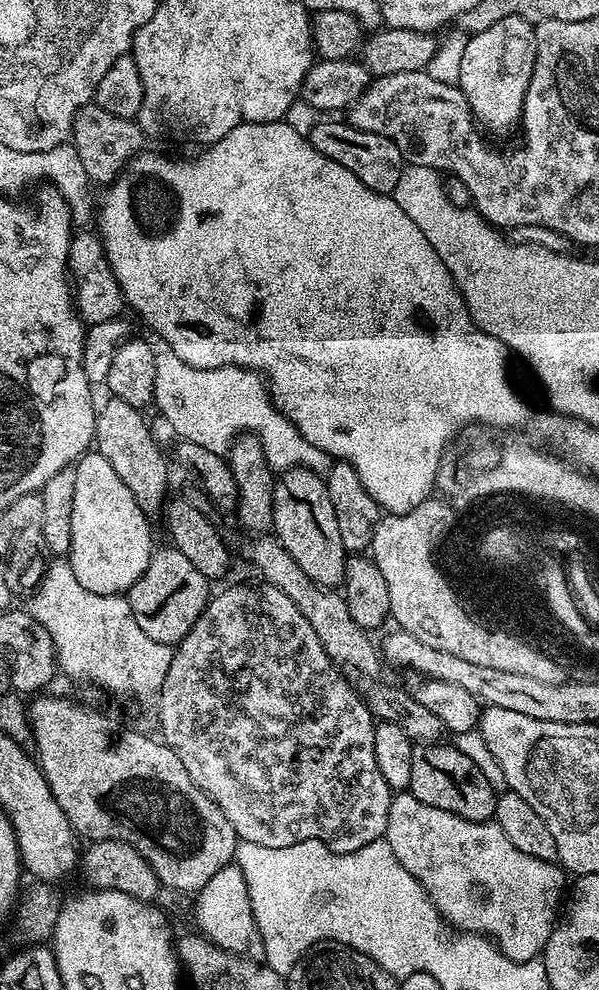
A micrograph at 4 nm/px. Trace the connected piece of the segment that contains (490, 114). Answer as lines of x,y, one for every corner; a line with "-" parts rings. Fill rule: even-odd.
511,16
467,39
468,45
460,56
460,93
466,98
473,120
485,133
508,132
522,120
526,90
536,61
535,27
528,20

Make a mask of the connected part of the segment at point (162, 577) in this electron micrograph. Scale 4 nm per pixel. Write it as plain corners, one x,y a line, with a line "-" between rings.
165,546
153,551
152,561
146,566
142,578
138,578
138,582
134,582
134,586
128,589
126,597
143,633
154,642
175,646
182,638
186,638
194,622
198,622
204,613
204,607
210,599
208,588
209,580
198,574
198,569
187,560
186,554
174,547

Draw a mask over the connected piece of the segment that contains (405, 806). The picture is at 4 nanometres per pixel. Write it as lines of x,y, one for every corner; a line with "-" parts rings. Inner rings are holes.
407,790
397,791
392,797
390,814
386,822
383,839
387,840
390,850
394,850
394,858
398,858
398,862
402,862
402,866
406,866
408,873
424,887
424,893
429,896
432,904
453,929
460,932
475,932
478,936
488,937
500,949
502,954
506,954
506,958
517,960
518,962
535,960
543,953
546,942
550,938
553,928
558,923
558,913
562,908
562,897
566,892
566,880
564,884
566,872
559,863
543,860
542,858
530,858
530,854
522,854
522,850
518,850
518,846
514,846
514,842
510,842
510,838
506,838
502,826
492,820
467,820
461,816
454,815
453,812
438,810
438,806
426,806
426,802
418,802
418,798
414,798
411,792

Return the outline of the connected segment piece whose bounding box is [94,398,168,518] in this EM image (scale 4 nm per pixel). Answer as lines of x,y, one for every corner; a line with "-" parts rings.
108,398
104,405
102,403
99,405
96,413
94,448
95,451
102,454
102,458
106,458
106,462
110,462
110,466
114,466
114,474
118,474
118,478
122,478
122,482
126,482
126,490
130,490
130,494
134,494
134,502
138,502
144,515
155,518
155,516
161,515
166,504
164,495
168,492
168,464
164,461
159,446
152,438
152,432
148,429
147,422
140,416
142,416
141,409
127,405
122,400

